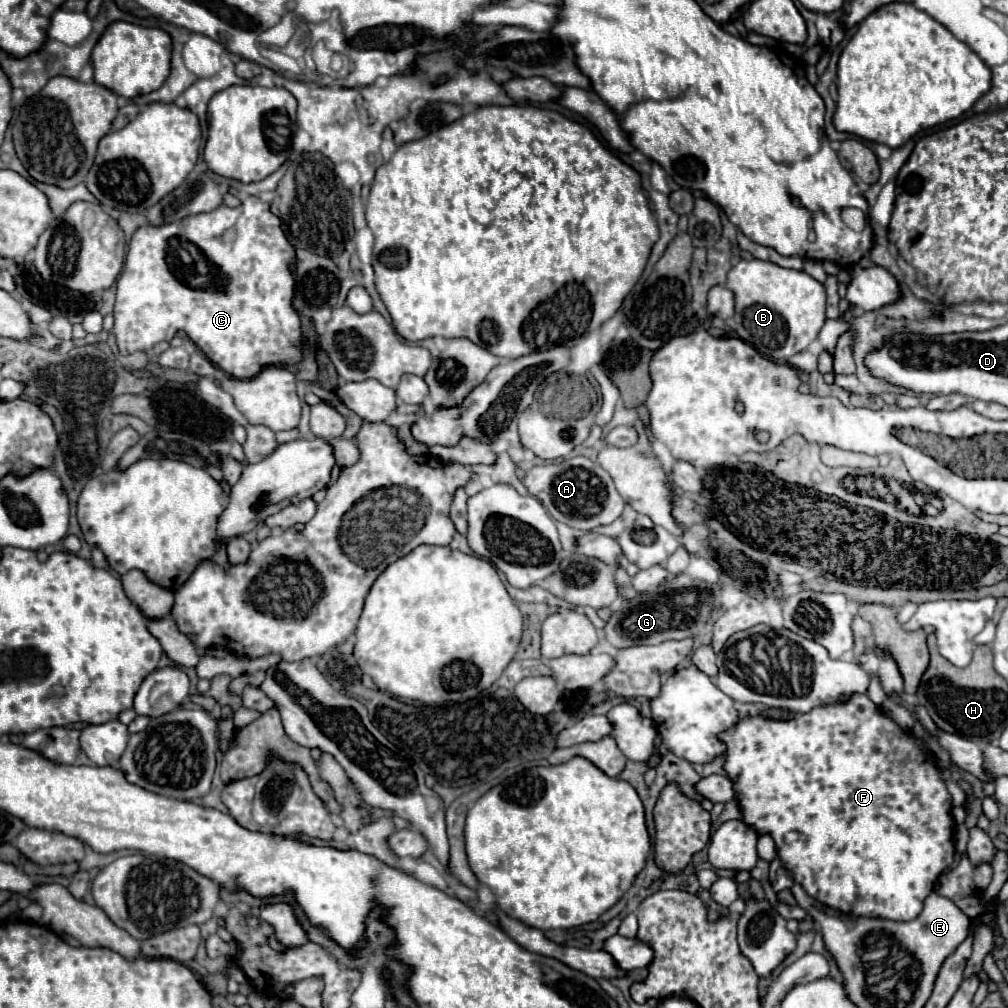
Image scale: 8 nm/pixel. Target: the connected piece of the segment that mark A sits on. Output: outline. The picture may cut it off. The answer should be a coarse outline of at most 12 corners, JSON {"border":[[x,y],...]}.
{"border":[[597,461],[537,465],[523,483],[555,521],[581,531],[625,507]]}

